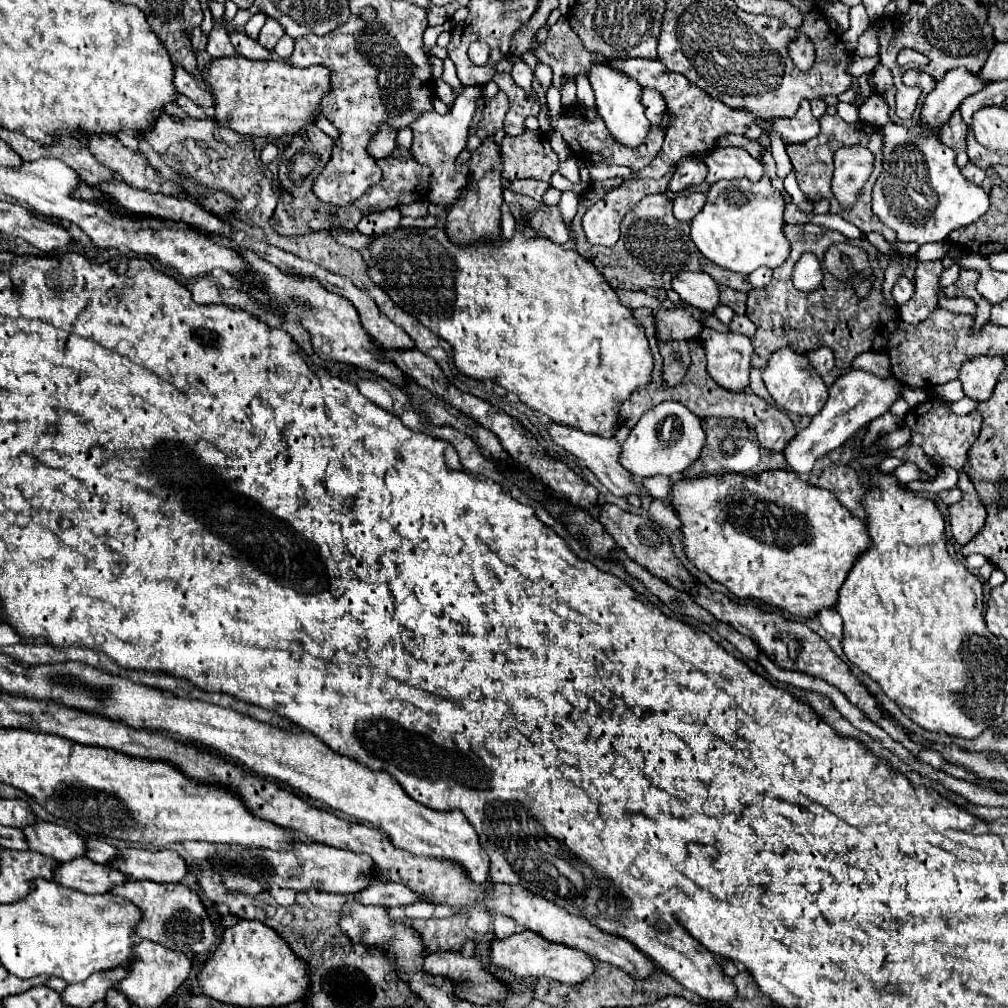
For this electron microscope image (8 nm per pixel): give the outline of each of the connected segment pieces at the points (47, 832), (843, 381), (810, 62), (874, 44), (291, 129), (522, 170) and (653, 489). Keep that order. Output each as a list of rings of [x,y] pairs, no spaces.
[[[36,821],[34,825],[28,825],[22,831],[32,851],[54,857],[60,863],[72,861],[76,857],[86,857],[86,841],[74,829],[56,823]]]
[[[850,369],[842,373],[828,387],[828,401],[822,407],[822,411],[814,415],[808,427],[798,431],[798,435],[786,445],[784,457],[790,463],[790,469],[796,471],[798,475],[810,473],[818,457],[824,457],[832,449],[840,447],[854,433],[864,429],[872,419],[884,415],[898,397],[900,397],[900,383],[896,379],[880,379],[862,369]]]
[[[798,33],[798,37],[788,43],[788,57],[800,71],[810,71],[814,67],[816,49],[814,43],[808,39],[808,35]]]
[[[870,25],[858,39],[856,57],[876,57],[878,55],[878,39],[876,39],[876,25]]]
[[[240,55],[226,57],[226,59],[214,59],[208,65],[208,75],[204,79],[212,93],[214,93],[214,117],[218,125],[230,127],[232,131],[248,137],[294,137],[298,135],[306,123],[312,125],[320,117],[320,101],[324,95],[330,93],[330,69],[322,65],[312,67],[294,67],[288,61],[282,59],[270,59],[270,61],[252,61]]]
[[[524,129],[518,137],[504,137],[500,143],[502,175],[506,181],[516,179],[542,179],[550,181],[558,169],[558,155],[552,151],[548,137],[540,131]]]
[[[652,477],[652,479],[644,479],[644,483],[650,483],[648,491],[654,499],[670,499],[672,483],[674,483],[670,477]]]

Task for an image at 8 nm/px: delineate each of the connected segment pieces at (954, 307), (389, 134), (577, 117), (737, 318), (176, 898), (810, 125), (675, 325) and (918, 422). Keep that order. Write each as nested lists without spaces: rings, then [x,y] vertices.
[[[940,293],[940,303],[938,305],[942,309],[952,311],[952,313],[970,313],[970,315],[974,315],[974,311],[976,311],[976,305],[974,305],[972,299],[964,299],[964,297],[960,297],[960,299],[946,299],[944,293]]]
[[[384,127],[380,133],[378,133],[378,137],[370,143],[370,155],[374,157],[374,159],[384,159],[384,157],[388,157],[392,151],[394,151],[394,139],[396,139],[396,131],[390,131],[388,127]]]
[[[596,108],[587,109],[584,111],[581,109],[579,113],[566,113],[562,115],[558,121],[552,121],[552,127],[558,127],[566,139],[566,143],[570,145],[572,153],[584,161],[584,163],[616,163],[616,165],[624,165],[624,167],[630,167],[634,171],[646,167],[660,151],[660,145],[664,141],[664,129],[656,129],[652,127],[650,135],[646,137],[646,141],[636,147],[636,149],[630,149],[630,147],[624,147],[620,143],[616,143],[610,133],[606,131],[604,123],[602,123],[602,117],[600,117]]]
[[[734,315],[732,323],[730,323],[730,331],[734,331],[734,333],[740,333],[742,331],[744,335],[752,337],[754,331],[756,331],[756,325],[746,315]]]
[[[134,881],[114,887],[114,895],[126,897],[134,905],[138,905],[144,913],[142,921],[136,927],[136,935],[140,939],[148,939],[154,943],[162,943],[164,947],[172,951],[182,951],[182,947],[192,953],[208,953],[216,943],[216,927],[210,921],[210,915],[200,901],[200,895],[192,889],[188,889],[182,883],[174,885],[160,885],[154,881]]]
[[[806,101],[806,105],[802,103],[798,109],[796,117],[788,117],[788,119],[774,119],[770,123],[762,123],[764,125],[764,133],[766,135],[774,135],[778,133],[782,137],[782,141],[794,143],[794,141],[808,141],[814,135],[818,135],[820,125],[818,119],[812,117],[810,113],[810,101]]]
[[[658,309],[654,317],[656,317],[656,339],[660,343],[692,339],[702,329],[702,325],[684,309]]]
[[[932,397],[928,401],[912,407],[908,411],[908,415],[904,417],[902,425],[908,427],[910,433],[912,433],[910,443],[922,447],[924,453],[930,457],[930,461],[936,467],[950,465],[952,469],[960,471],[964,467],[964,461],[966,461],[966,451],[970,449],[970,445],[976,441],[976,437],[980,433],[982,417],[980,417],[978,411],[972,411],[972,413],[968,413],[964,417],[954,415],[950,411],[950,405],[948,403],[944,403],[940,397]]]

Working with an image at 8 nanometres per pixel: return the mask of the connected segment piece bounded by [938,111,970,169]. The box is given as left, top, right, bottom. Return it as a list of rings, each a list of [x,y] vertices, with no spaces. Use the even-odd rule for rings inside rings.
[[[954,111],[950,121],[938,131],[938,139],[956,151],[956,163],[960,169],[970,161],[966,155],[966,143],[964,143],[966,133],[968,133],[968,125],[962,121],[960,111]]]

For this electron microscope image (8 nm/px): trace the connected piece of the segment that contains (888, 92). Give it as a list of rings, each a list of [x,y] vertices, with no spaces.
[[[876,65],[874,67],[874,85],[876,85],[876,93],[880,93],[888,101],[890,111],[894,111],[894,83],[892,83],[890,69]]]

